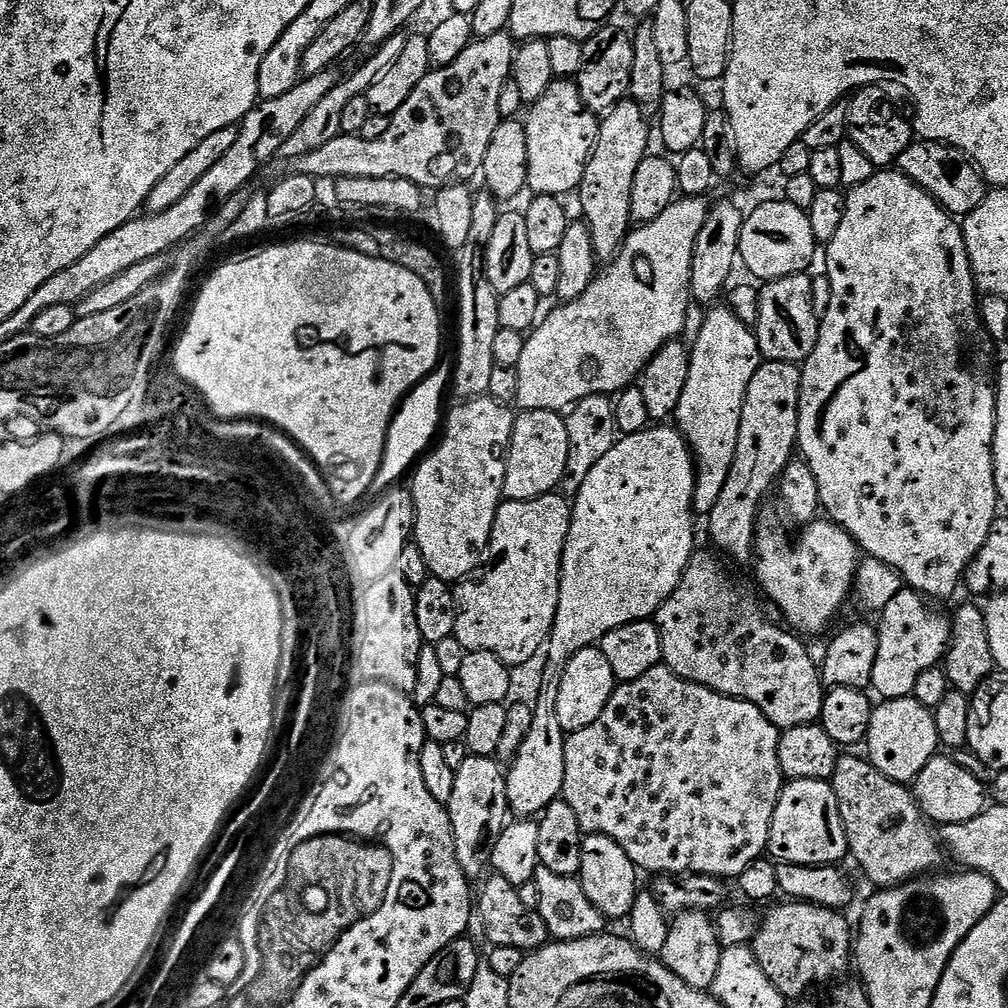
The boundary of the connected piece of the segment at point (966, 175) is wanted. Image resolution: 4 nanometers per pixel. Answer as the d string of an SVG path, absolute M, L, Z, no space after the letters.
M934 140L914 142L902 150L898 161L899 171L908 176L920 188L924 188L953 217L963 218L984 201L986 181L979 168L958 149Z

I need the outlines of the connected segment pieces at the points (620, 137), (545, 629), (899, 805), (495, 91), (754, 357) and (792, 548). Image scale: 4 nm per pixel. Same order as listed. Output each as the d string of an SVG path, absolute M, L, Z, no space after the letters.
M625 98L608 109L599 121L596 145L592 147L578 189L580 208L584 211L582 220L590 230L592 249L600 262L611 260L620 251L630 231L630 190L634 186L634 173L638 171L638 162L642 162L649 151L648 124L644 121L644 112L645 109L631 98Z
M549 494L547 496L539 496L533 500L504 500L499 510L496 511L494 518L494 526L492 533L488 539L488 552L496 555L496 561L492 564L492 569L481 578L477 584L468 584L472 582L464 582L455 589L456 597L456 630L455 636L458 642L462 642L462 646L468 652L489 652L494 654L501 662L509 666L515 664L528 664L536 655L541 655L542 649L548 643L548 637L552 635L552 627L556 621L556 611L558 610L558 598L560 597L560 559L564 553L566 546L566 538L568 531L572 525L572 506L571 503L563 495Z
M841 755L830 781L838 798L851 859L856 859L865 878L877 889L905 884L939 869L936 867L940 864L942 844L916 804L916 797L905 785L886 778L871 760L860 756Z
M507 31L473 39L466 50L454 58L454 62L444 68L429 70L426 78L414 86L414 94L410 94L410 98L406 98L406 102L402 102L399 110L390 117L382 138L363 140L358 134L341 134L326 142L326 146L318 146L318 150L310 150L310 154L291 160L291 171L320 182L397 176L414 182L422 190L439 190L448 184L471 181L471 176L483 169L486 146L490 146L490 138L494 138L494 130L502 119L498 110L498 94L502 94L502 86L511 77L513 55L514 40Z
M712 306L705 311L702 330L688 357L686 386L674 413L674 424L688 448L696 466L692 511L707 514L726 486L734 454L738 450L738 426L742 426L742 406L750 378L760 369L762 357L758 338L749 325L742 322L727 306Z
M817 518L803 525L801 532L804 533L796 544L791 544L782 529L761 523L756 529L754 565L756 580L784 615L783 623L793 633L809 638L826 631L843 610L848 596L850 600L862 553L856 539L827 518Z

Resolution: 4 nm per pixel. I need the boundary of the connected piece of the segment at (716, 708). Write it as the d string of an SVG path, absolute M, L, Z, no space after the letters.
M657 666L646 670L642 678L621 683L614 691L610 702L606 702L606 710L586 730L571 733L564 741L564 757L566 758L566 774L562 798L574 810L574 818L578 818L580 831L589 836L605 836L614 838L622 850L634 861L641 873L667 874L683 876L714 876L725 882L735 881L750 866L750 862L761 859L767 853L770 826L774 818L774 810L778 806L780 792L784 789L785 778L778 766L778 742L781 729L775 728L754 706L745 700L735 700L733 696L723 696L720 692L710 690L701 684L683 680L669 668Z

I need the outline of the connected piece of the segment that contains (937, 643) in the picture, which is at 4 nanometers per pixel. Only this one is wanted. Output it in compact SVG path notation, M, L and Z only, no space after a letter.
M901 590L894 594L894 598L890 598L890 602L879 613L878 658L874 658L874 674L870 685L877 697L880 695L884 700L897 700L912 696L918 674L922 674L922 670L937 667L943 661L952 638L952 625L947 615L935 612L931 606L920 593Z

